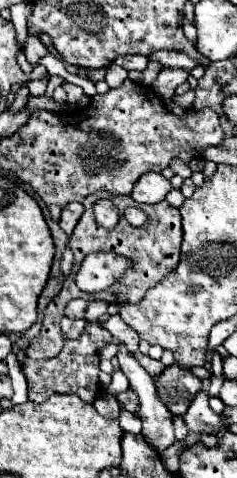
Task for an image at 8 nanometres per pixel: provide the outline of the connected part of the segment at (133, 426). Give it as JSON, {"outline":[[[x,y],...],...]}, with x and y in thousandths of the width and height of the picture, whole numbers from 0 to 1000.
{"outline":[[[511,854],[502,868],[502,889],[527,904],[586,908],[599,900],[595,879],[565,864]]]}

